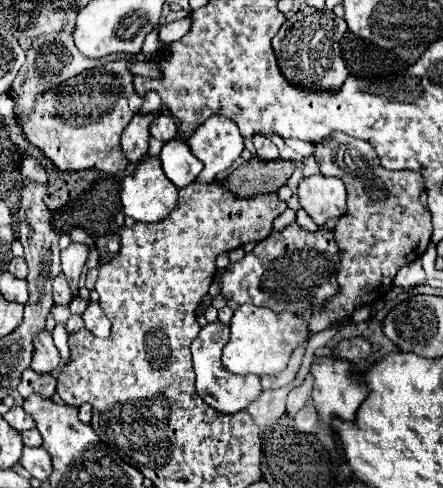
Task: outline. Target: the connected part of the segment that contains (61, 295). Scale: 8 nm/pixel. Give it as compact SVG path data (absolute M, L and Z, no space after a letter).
M60 273L54 279L54 301L56 301L56 305L70 305L72 299L74 299L74 293L72 293L66 277Z

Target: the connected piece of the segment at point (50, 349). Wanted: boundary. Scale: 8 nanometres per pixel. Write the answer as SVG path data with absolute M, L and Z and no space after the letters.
M44 329L36 341L34 341L34 357L30 363L30 369L38 375L54 373L54 369L60 365L60 353L52 341L52 335Z

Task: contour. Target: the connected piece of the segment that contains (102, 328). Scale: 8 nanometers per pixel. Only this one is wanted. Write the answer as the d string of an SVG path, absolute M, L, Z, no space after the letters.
M90 303L82 315L84 323L86 323L86 329L90 333L94 333L96 337L108 337L110 335L110 321L104 317L102 309L98 303Z

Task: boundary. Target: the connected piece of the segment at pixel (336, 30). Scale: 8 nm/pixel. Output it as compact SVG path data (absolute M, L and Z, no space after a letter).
M306 7L292 13L282 25L280 33L272 39L272 47L280 69L284 69L284 75L296 85L338 89L348 77L348 69L340 51L340 39L344 37L346 31L348 31L346 21L336 17L334 11L330 9L318 11L314 7Z

